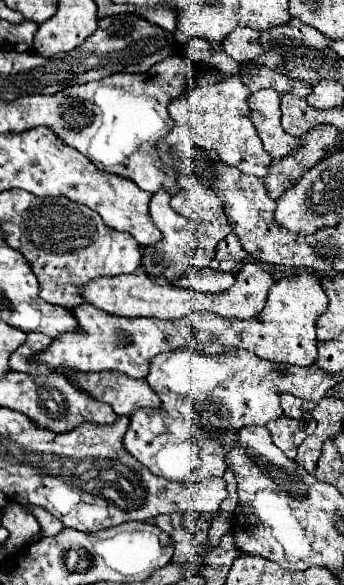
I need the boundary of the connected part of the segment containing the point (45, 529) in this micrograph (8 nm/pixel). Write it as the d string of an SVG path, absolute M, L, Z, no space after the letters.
M22 505L22 509L32 513L36 517L36 521L40 523L40 539L58 535L64 529L64 525L60 521L56 521L56 517L52 517L50 513L46 513L46 509L42 509L42 507L36 507L36 505L34 507L24 507Z

